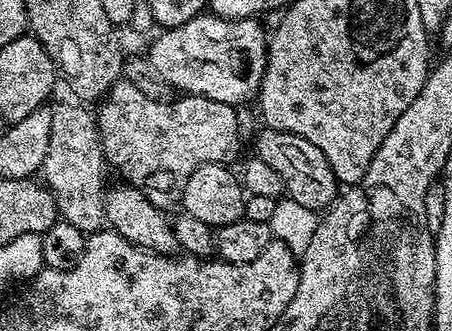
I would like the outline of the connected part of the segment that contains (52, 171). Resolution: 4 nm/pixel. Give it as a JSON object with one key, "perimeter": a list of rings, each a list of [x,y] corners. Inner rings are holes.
{"perimeter":[[[82,104],[59,105],[51,109],[49,123],[49,151],[45,151],[45,163],[41,170],[42,180],[55,196],[59,217],[73,223],[83,234],[90,235],[105,225],[103,212],[103,143],[99,136],[96,114]]]}

